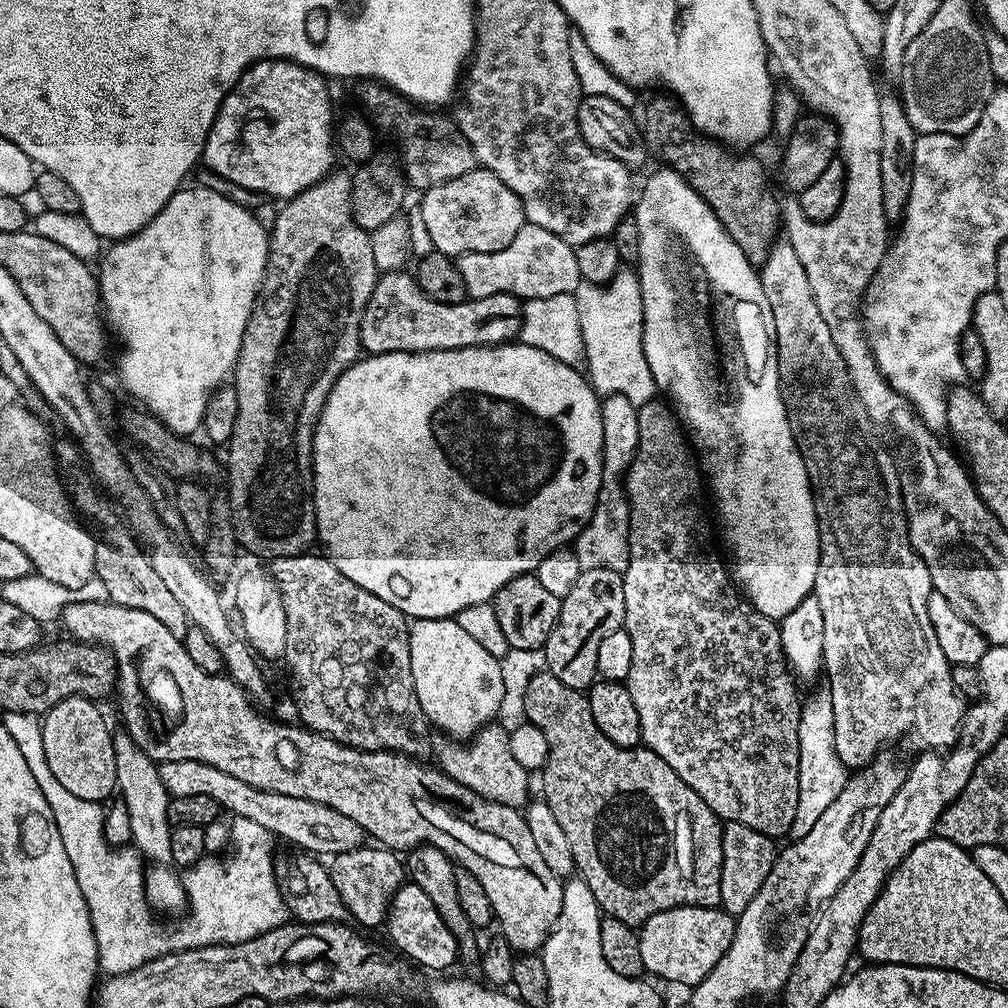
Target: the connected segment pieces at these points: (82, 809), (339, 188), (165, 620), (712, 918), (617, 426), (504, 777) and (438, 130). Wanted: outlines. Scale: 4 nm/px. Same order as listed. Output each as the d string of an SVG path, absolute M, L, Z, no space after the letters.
M4 712L2 723L6 730L10 730L14 742L18 742L18 750L22 750L22 758L26 758L26 766L30 766L30 774L34 774L38 790L42 790L46 803L50 805L58 834L62 834L66 858L70 858L74 878L78 878L82 898L86 898L101 973L108 976L126 974L171 952L205 948L211 944L246 942L289 923L290 915L277 873L274 870L272 873L272 833L258 826L258 822L250 822L250 818L232 816L232 860L223 864L218 860L220 858L208 854L183 873L184 892L188 895L186 912L192 915L192 920L173 932L155 924L152 921L153 909L144 899L145 861L135 847L109 847L103 834L105 809L97 801L70 794L70 790L65 790L58 778L50 774L50 766L46 766L46 750L42 750L41 717L31 712Z
M333 170L314 186L302 190L291 200L283 201L276 221L270 224L268 237L268 261L264 267L264 281L260 283L260 294L256 305L252 307L250 318L246 322L246 330L242 334L242 346L238 350L238 358L234 369L234 387L238 398L238 422L234 422L234 434L226 445L228 451L228 489L226 495L232 507L232 524L236 528L236 538L256 556L299 556L307 553L308 548L317 539L316 507L312 501L312 439L316 433L316 423L324 409L326 398L334 386L334 382L349 368L361 359L360 327L362 314L366 310L366 302L370 302L370 294L374 294L374 286L378 279L378 271L374 262L372 238L363 228L356 225L352 216L352 176L349 173Z
M80 474L76 478L76 490L72 492L75 509L92 519L98 530L98 543L95 548L95 577L104 582L108 600L116 605L126 606L127 609L143 610L162 622L167 629L175 631L176 624L185 625L187 616L182 606L174 598L174 594L163 585L162 578L155 573L145 551L141 548L132 530L121 518L119 511L108 505L109 499L102 498L93 477L89 474Z
M680 904L677 908L662 910L638 928L644 971L653 972L672 984L700 984L702 978L718 966L718 958L730 950L735 933L736 920L719 906L703 908L697 904Z
M609 396L603 401L602 450L604 469L600 479L600 495L596 497L596 511L588 519L588 525L574 541L574 551L581 569L609 568L623 573L628 565L628 509L625 507L625 475L632 464L639 446L637 405L621 396Z
M498 720L489 721L467 742L458 741L444 734L433 735L430 748L434 756L436 752L435 763L455 782L461 783L475 794L489 799L490 802L520 810L530 800L530 795L528 796L530 772L522 766L522 762L518 762L518 758L514 758L509 742L511 731L500 723Z
M364 80L357 87L358 98L379 130L388 130L394 134L401 146L401 169L407 185L418 189L418 192L428 191L434 185L440 185L450 178L460 177L464 173L472 172L477 167L476 155L473 148L462 134L459 123L434 110L412 110L411 101L400 93L393 91L386 84L377 80Z

